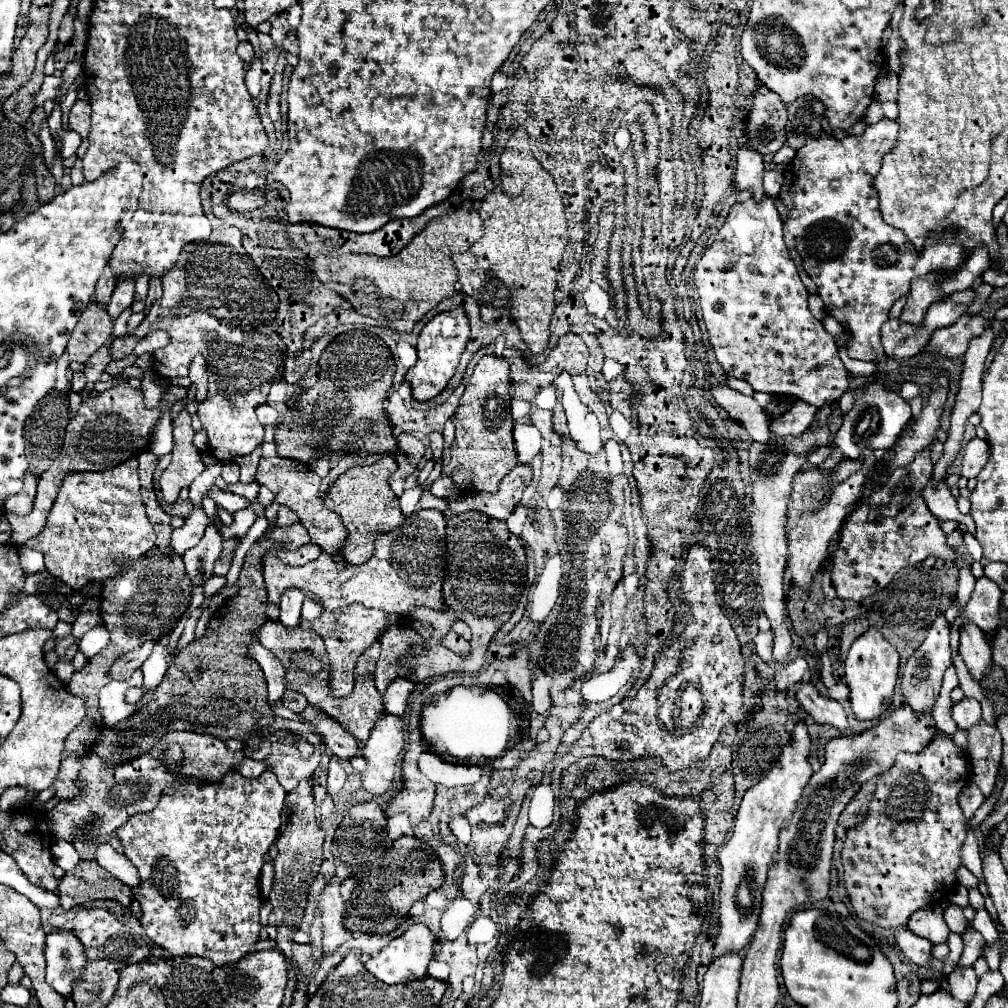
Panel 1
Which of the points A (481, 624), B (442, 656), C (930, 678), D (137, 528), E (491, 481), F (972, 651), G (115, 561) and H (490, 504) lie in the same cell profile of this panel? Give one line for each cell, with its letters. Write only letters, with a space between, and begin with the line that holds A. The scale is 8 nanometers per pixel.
A B
C
D G
E
F
H

